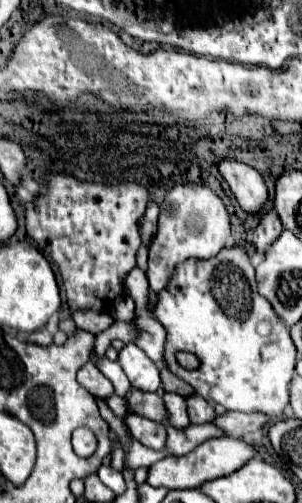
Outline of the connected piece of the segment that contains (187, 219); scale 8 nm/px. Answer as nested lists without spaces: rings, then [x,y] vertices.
[[[195,182],[173,186],[161,204],[157,232],[149,246],[147,280],[151,290],[159,292],[167,286],[169,276],[173,274],[177,262],[183,262],[191,256],[209,258],[225,246],[229,236],[231,236],[231,230],[229,230],[227,208],[223,200],[209,186],[195,184]]]

